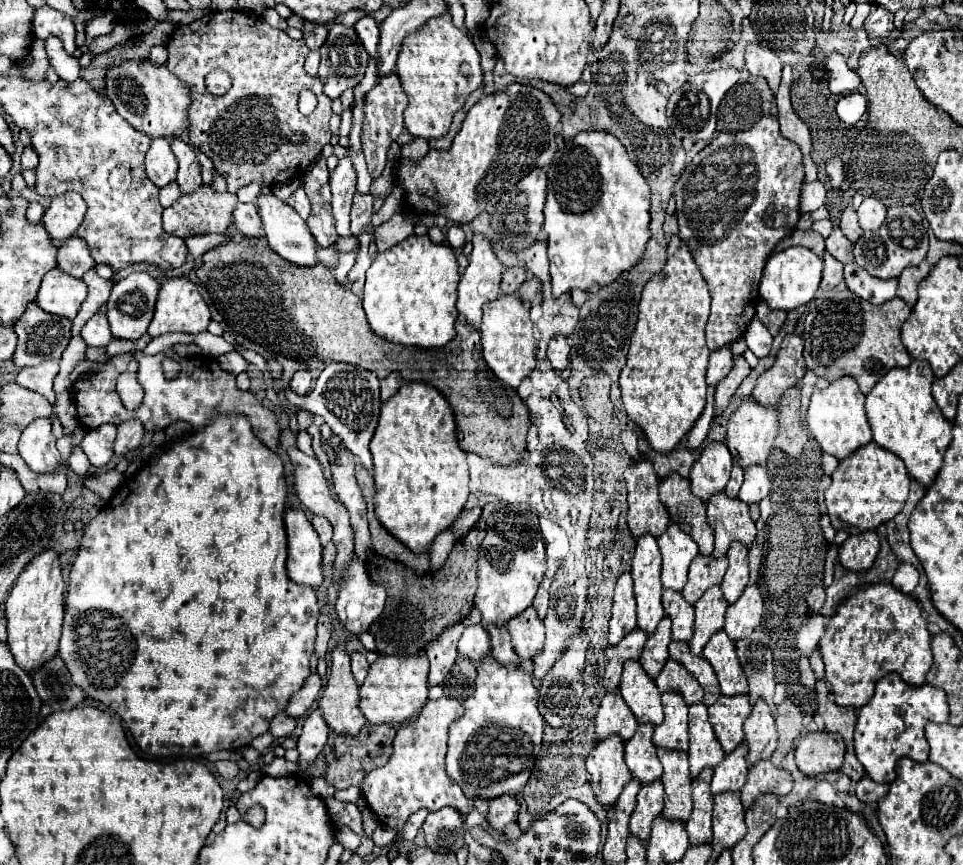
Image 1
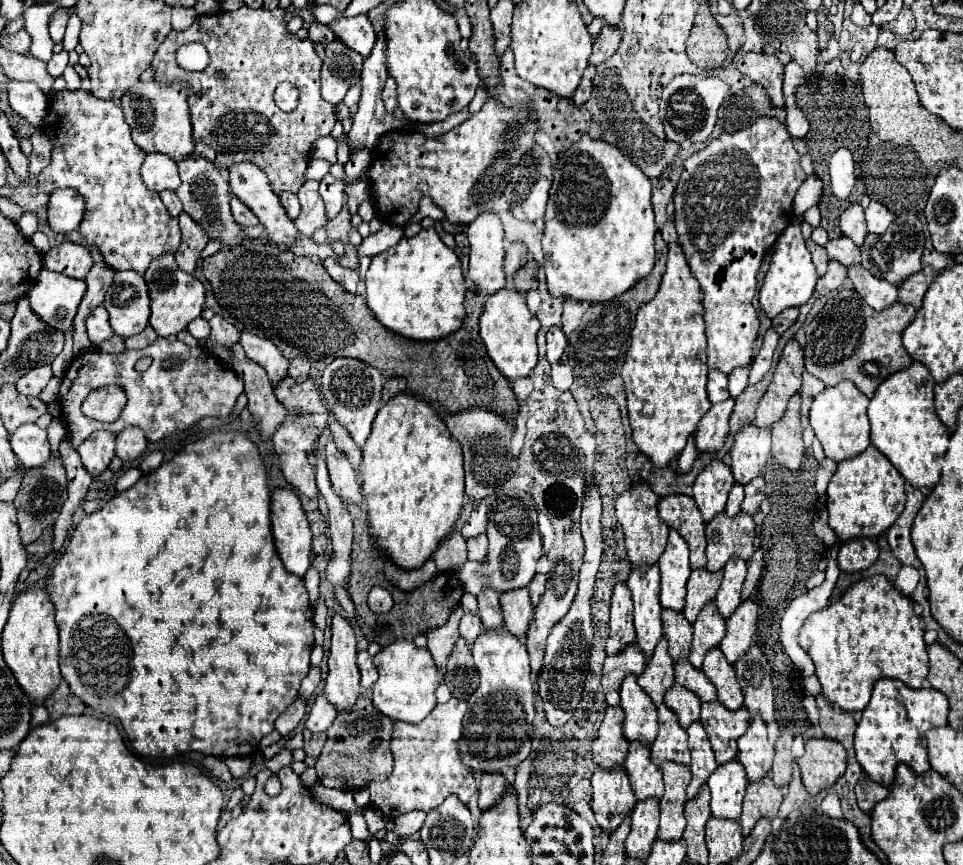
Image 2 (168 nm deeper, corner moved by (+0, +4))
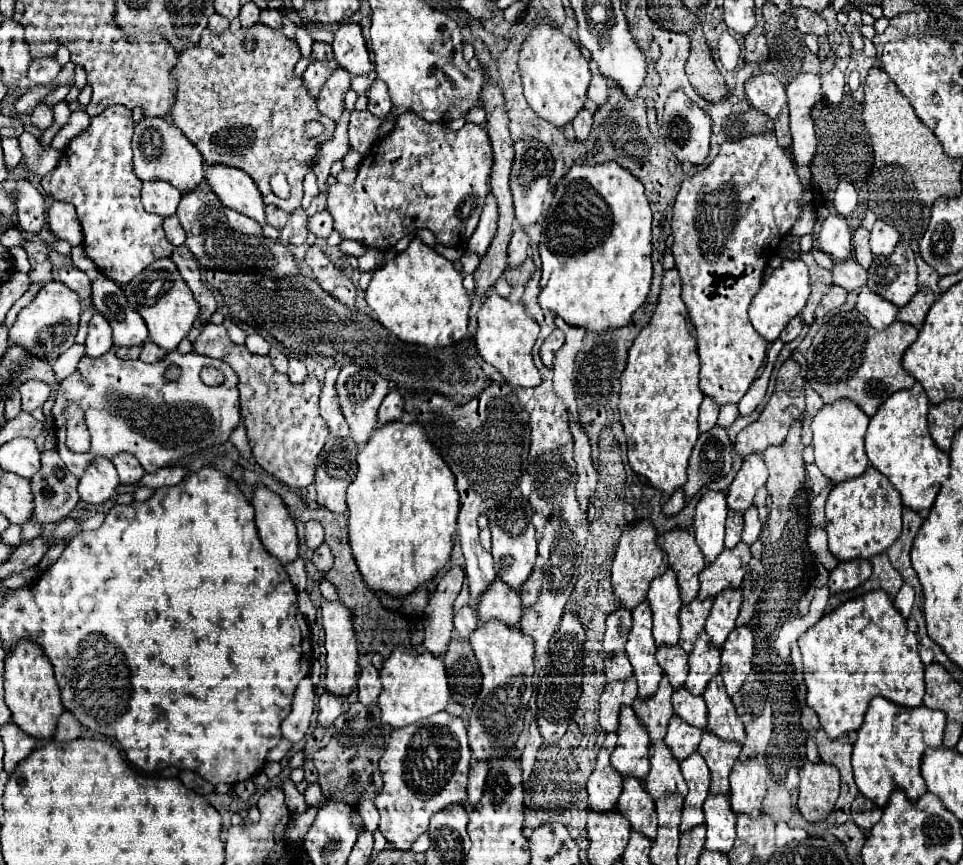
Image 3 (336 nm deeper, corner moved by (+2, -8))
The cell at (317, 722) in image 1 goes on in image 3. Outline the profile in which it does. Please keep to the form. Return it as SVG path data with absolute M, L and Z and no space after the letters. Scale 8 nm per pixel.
M322 693L320 701L318 701L320 713L318 713L318 723L328 727L334 723L334 719L342 713L342 699L332 695L332 693Z

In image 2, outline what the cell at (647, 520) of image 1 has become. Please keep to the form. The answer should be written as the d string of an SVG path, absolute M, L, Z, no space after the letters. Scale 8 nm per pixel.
M640 481L632 485L630 489L626 489L616 501L616 517L626 537L626 551L628 551L632 567L642 565L642 563L648 563L648 565L656 563L666 547L670 527L658 515L658 495L652 491L652 487Z

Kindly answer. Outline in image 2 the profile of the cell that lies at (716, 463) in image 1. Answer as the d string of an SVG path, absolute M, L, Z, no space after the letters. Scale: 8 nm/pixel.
M714 459L708 467L704 467L704 471L696 477L694 481L694 491L692 497L698 505L698 509L702 511L704 521L708 523L716 513L724 511L726 499L728 499L728 491L734 483L734 475L732 469L720 461Z

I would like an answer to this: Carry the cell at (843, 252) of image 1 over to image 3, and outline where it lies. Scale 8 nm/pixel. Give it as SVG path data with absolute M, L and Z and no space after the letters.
M854 259L836 263L832 273L834 273L834 285L844 287L848 293L854 293L860 287L864 287L866 279L868 279L868 271L862 265L858 265L858 261L854 261Z

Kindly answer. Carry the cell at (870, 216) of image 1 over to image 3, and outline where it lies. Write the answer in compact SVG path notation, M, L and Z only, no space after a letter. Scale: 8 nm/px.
M876 221L874 229L870 231L872 253L874 255L890 255L896 249L898 239L900 239L900 233L892 225L888 225L884 221Z

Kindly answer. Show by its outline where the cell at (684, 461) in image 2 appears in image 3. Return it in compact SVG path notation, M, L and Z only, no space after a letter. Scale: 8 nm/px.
M678 489L672 497L668 497L668 501L662 505L662 511L664 515L676 515L682 511L682 505L684 505L684 493L682 489Z

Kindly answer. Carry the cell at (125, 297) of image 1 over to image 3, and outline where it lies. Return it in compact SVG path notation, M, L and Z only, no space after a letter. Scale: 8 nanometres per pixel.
M102 273L92 281L92 301L96 311L110 323L116 347L134 347L148 339L142 317L128 305L122 289Z

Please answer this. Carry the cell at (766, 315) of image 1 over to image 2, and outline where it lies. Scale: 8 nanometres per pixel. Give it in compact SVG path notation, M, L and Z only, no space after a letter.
M784 309L784 313L778 313L778 317L772 319L772 327L778 335L782 335L798 317L798 309Z

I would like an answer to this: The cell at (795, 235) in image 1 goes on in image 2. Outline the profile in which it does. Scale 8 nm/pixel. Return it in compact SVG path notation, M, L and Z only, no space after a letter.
M806 239L806 245L808 249L812 251L812 259L814 259L814 265L818 269L818 275L824 275L826 271L826 263L828 263L828 255L826 255L826 249L818 243L814 243L812 239Z

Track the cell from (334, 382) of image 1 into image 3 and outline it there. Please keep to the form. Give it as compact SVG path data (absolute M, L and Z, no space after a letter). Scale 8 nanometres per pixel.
M344 365L340 375L338 375L338 383L336 383L338 395L340 395L340 405L342 405L342 413L352 429L352 437L358 445L366 443L376 427L376 415L378 415L378 407L382 403L382 399L388 395L388 379L374 373L374 369L368 367L358 367L358 365Z

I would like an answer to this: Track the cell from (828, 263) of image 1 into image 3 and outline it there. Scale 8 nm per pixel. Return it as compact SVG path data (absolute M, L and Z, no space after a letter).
M832 285L830 291L828 291L828 295L820 301L820 305L818 305L818 309L816 309L816 319L820 319L820 317L828 315L830 311L838 309L844 301L846 301L846 291L844 291L842 287Z

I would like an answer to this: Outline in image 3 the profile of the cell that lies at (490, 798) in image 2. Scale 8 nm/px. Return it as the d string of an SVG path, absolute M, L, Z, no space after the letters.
M476 761L468 769L468 793L470 793L470 803L472 805L476 805L482 797L484 783L486 783L486 773L488 773L486 761Z

